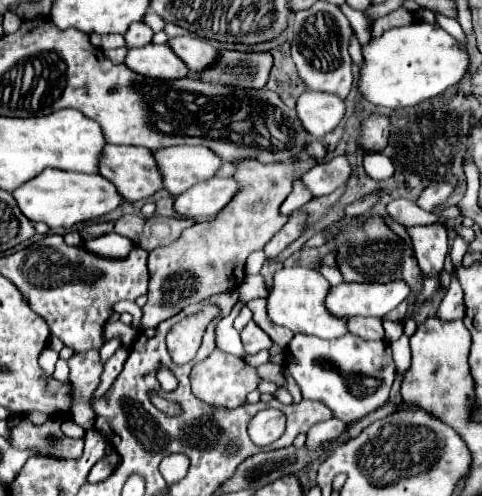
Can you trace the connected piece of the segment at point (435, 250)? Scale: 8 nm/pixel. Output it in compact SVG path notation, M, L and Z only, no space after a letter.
M444 223L416 225L416 227L408 227L408 235L412 239L414 257L418 259L418 265L426 275L424 293L420 295L420 301L416 301L416 307L418 307L438 291L438 283L436 283L438 273L442 271L444 259L448 253L446 227L444 227Z

